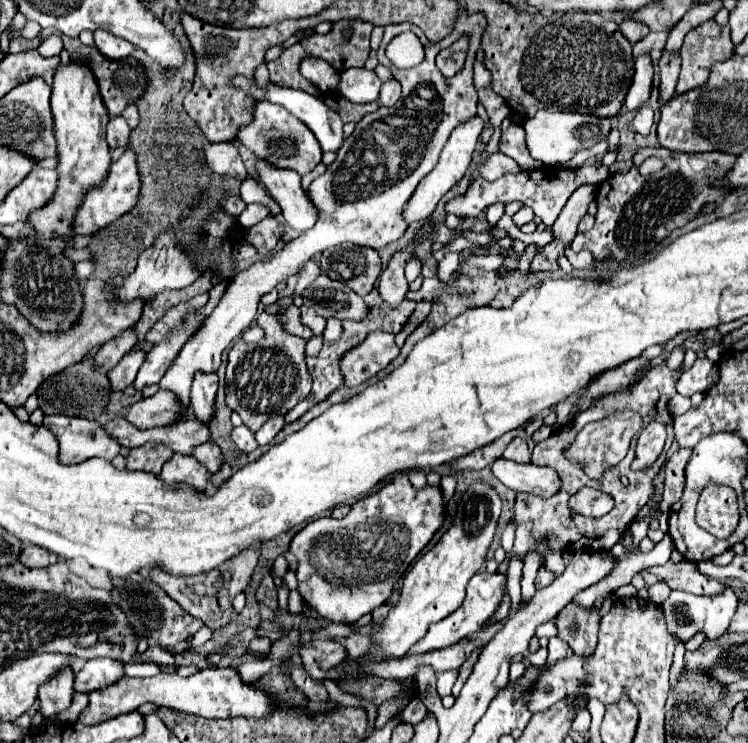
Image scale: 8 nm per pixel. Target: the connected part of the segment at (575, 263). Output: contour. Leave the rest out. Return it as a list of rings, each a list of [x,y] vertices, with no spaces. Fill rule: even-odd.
[[[567,246],[567,248],[565,248],[565,256],[567,256],[567,260],[571,262],[573,268],[591,268],[591,264],[593,264],[591,252],[579,252],[579,254],[575,254],[575,252],[571,252],[571,248]]]

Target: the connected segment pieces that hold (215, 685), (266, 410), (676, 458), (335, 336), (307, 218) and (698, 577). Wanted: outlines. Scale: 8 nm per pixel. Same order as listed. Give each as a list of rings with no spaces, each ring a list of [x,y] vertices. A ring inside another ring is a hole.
[[[205,668],[187,678],[179,678],[177,672],[165,672],[153,678],[123,676],[121,680],[117,680],[117,684],[111,684],[109,688],[89,692],[89,704],[79,714],[79,720],[87,726],[101,724],[113,716],[133,712],[145,702],[179,710],[179,712],[189,712],[189,714],[193,712],[203,718],[233,718],[233,716],[263,718],[273,710],[271,698],[267,696],[267,692],[245,684],[233,668]]]
[[[261,312],[257,322],[265,332],[263,340],[251,346],[243,340],[233,344],[227,362],[229,380],[225,384],[227,406],[243,418],[243,424],[251,432],[257,432],[273,416],[285,416],[311,392],[311,374],[305,366],[307,340],[285,332],[273,314]]]
[[[679,448],[669,456],[669,462],[665,464],[665,492],[661,500],[661,508],[669,510],[683,494],[685,488],[685,466],[691,458],[689,448]]]
[[[331,318],[331,320],[327,320],[327,328],[325,328],[325,332],[323,332],[323,338],[325,340],[329,340],[329,342],[335,342],[335,340],[339,340],[339,336],[341,336],[341,322],[337,320],[337,318]]]
[[[257,160],[257,170],[267,192],[277,200],[287,226],[299,232],[313,228],[319,220],[319,210],[307,198],[301,186],[301,176],[293,170],[269,168],[265,160]]]
[[[669,560],[665,566],[653,566],[648,570],[653,574],[663,576],[665,582],[673,590],[685,590],[685,592],[699,594],[699,596],[713,596],[713,594],[719,594],[719,592],[723,592],[727,588],[725,584],[703,576],[697,570],[697,564],[687,562],[687,560],[683,560],[679,564]]]

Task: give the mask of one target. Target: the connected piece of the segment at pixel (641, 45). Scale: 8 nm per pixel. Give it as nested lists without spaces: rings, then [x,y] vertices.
[[[649,32],[643,40],[639,40],[633,46],[633,54],[639,56],[639,54],[645,54],[645,52],[651,52],[653,48],[663,50],[665,48],[665,42],[667,42],[667,34],[669,32]]]

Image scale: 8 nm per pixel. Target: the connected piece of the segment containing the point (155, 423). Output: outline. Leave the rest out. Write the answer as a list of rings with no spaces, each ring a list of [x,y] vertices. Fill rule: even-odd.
[[[159,390],[155,396],[143,398],[137,404],[131,404],[125,418],[135,428],[149,430],[149,428],[159,428],[175,422],[181,410],[183,408],[177,402],[177,396],[173,396],[173,392]]]

